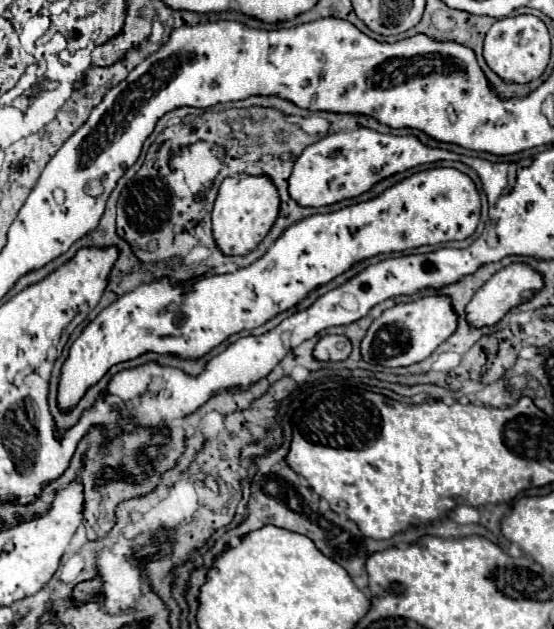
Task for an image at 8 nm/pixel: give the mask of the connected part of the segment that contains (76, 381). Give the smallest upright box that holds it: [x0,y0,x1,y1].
[59,167,480,409]

